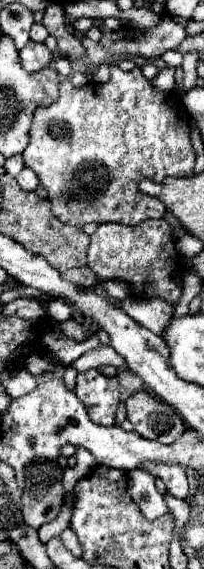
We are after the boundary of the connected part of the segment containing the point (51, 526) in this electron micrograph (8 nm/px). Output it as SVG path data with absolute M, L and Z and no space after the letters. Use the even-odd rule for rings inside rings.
M66 501L66 505L64 505L62 511L60 511L60 515L58 515L54 521L50 521L50 523L46 523L44 527L38 529L40 541L46 543L52 535L54 535L54 537L60 535L60 533L70 525L70 517L72 517L72 501Z

